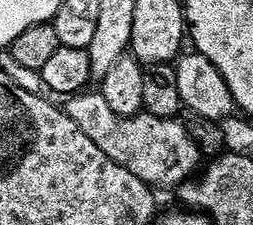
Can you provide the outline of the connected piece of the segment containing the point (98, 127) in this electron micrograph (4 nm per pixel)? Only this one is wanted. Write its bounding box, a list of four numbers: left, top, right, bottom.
[62,92,201,188]

